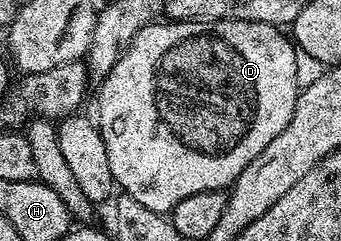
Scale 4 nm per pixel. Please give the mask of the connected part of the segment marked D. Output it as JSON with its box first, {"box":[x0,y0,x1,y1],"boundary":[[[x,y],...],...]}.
{"box":[95,20,299,215],"boundary":[[[162,20],[160,23],[148,25],[140,29],[135,39],[125,48],[125,53],[111,67],[105,80],[100,82],[101,94],[97,97],[97,117],[95,124],[101,130],[101,138],[107,147],[107,163],[111,163],[111,175],[116,188],[122,194],[131,196],[138,203],[143,203],[148,210],[164,215],[172,214],[174,207],[187,195],[199,195],[199,191],[211,191],[212,189],[228,190],[237,176],[291,123],[291,115],[295,111],[299,84],[297,85],[297,57],[298,50],[294,42],[288,36],[285,37],[280,28],[267,23],[255,23],[254,21],[171,21]]]}

